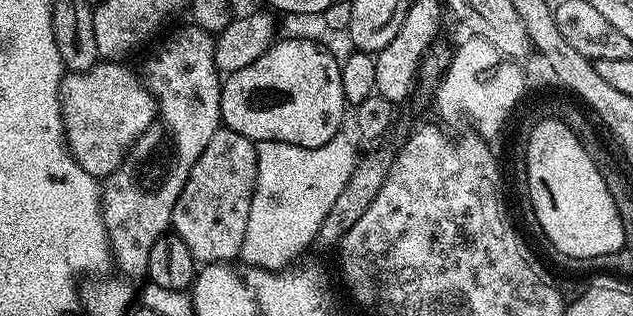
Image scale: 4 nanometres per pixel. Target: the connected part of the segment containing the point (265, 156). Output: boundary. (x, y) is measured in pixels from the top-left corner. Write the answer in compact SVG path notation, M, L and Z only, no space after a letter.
M346 134L336 135L315 148L267 140L257 141L256 147L258 173L240 260L252 268L277 272L293 265L301 257L298 255L315 243L328 210L352 176L356 153Z

